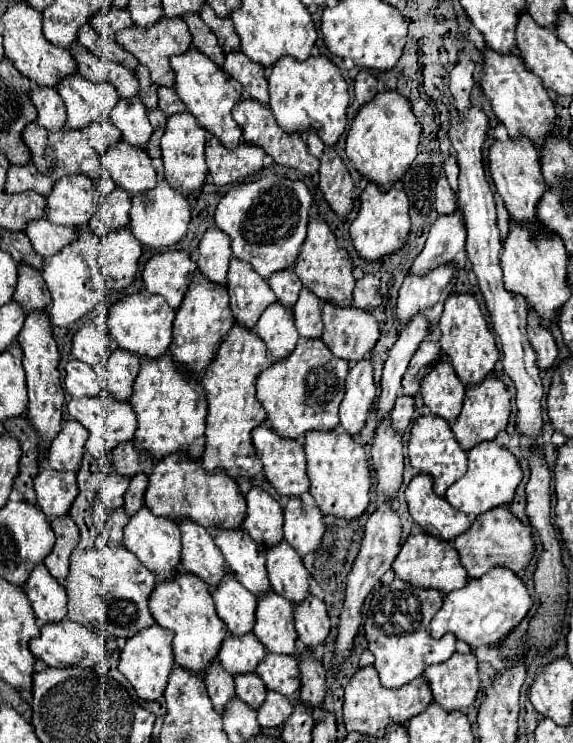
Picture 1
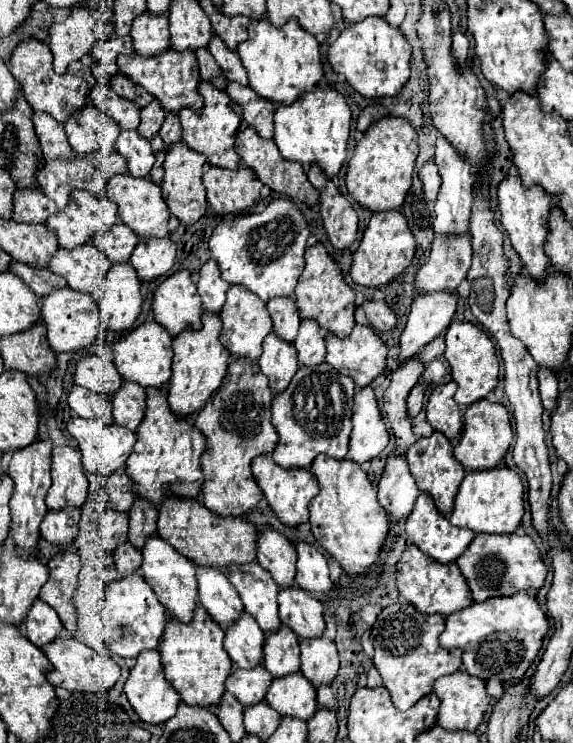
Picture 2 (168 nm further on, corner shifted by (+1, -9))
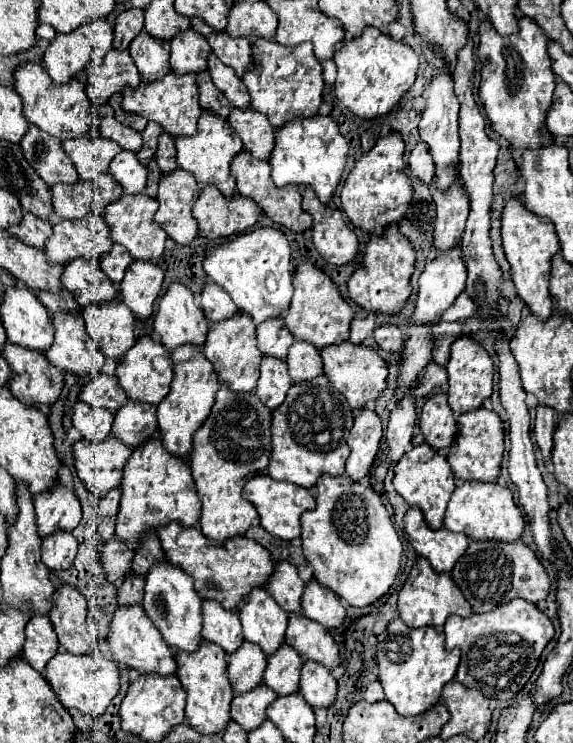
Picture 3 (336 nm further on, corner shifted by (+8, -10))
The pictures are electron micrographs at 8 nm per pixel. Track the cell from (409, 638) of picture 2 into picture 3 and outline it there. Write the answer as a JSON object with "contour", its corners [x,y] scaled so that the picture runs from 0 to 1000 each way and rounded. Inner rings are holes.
{"contour":[[[696,829],[682,834],[668,853],[658,856],[661,918],[672,929],[672,939],[689,950],[700,964],[728,964],[756,950],[777,918],[794,913],[805,875],[777,875],[777,856],[759,843],[714,845]]]}

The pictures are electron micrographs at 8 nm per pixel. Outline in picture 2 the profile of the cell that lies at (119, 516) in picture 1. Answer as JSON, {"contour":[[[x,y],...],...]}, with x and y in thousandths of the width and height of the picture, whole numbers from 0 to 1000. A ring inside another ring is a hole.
{"contour":[[[216,731],[199,742],[199,755],[206,771],[213,777],[223,777],[223,771],[237,771],[244,766],[244,742],[234,739],[227,731]]]}

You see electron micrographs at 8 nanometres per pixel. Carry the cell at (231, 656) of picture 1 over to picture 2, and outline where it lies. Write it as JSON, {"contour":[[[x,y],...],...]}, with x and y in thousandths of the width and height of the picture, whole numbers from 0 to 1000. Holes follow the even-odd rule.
{"contour":[[[457,895],[433,903],[408,898],[394,917],[394,930],[405,933],[426,952],[436,952],[461,943],[461,933],[468,933],[471,919],[475,908]]]}

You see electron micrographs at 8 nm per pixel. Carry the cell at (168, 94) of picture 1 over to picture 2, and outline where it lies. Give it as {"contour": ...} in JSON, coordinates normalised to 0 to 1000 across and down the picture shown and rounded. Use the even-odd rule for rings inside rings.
{"contour":[[[293,152],[283,174],[279,174],[279,184],[290,195],[304,195],[304,192],[314,192],[318,190],[318,174],[314,174],[314,163],[304,152]]]}

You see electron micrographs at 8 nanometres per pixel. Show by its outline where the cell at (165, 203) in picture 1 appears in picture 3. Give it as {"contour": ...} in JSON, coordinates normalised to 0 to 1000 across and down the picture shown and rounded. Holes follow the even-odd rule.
{"contour":[[[232,350],[211,380],[211,401],[243,431],[253,431],[267,423],[267,406],[281,393],[281,382],[284,363],[274,353]]]}

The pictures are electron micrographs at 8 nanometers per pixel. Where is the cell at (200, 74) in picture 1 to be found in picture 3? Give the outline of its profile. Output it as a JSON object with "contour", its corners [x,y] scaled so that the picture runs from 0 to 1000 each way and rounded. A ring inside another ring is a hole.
{"contour":[[[354,148],[351,159],[347,159],[347,167],[344,167],[344,180],[330,183],[330,186],[326,183],[305,186],[305,197],[309,197],[309,221],[319,229],[337,231],[344,245],[379,248],[382,256],[396,264],[403,264],[410,258],[410,240],[403,237],[400,218],[410,207],[417,207],[424,202],[424,191],[410,188],[396,159],[379,156],[368,148]]]}

